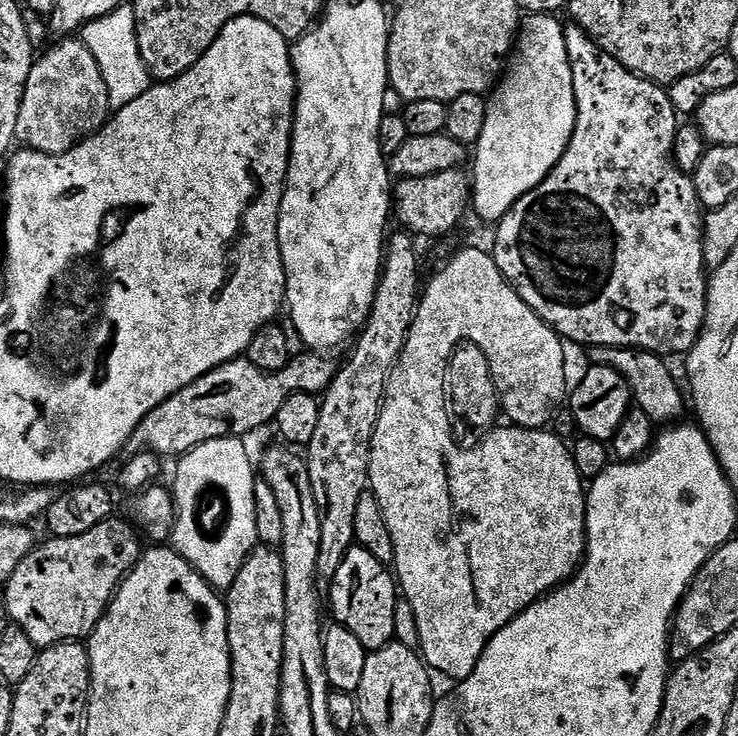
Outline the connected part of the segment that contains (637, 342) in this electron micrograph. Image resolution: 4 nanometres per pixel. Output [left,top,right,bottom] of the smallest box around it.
[490,23,710,354]

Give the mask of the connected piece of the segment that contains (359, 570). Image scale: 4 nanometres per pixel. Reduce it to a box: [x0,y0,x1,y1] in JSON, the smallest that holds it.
[330,546,398,650]

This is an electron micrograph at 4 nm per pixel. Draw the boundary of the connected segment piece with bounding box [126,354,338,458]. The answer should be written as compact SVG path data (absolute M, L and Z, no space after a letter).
M324 354L293 355L292 361L277 372L258 370L246 358L237 358L210 370L198 382L190 382L178 394L166 398L162 406L150 410L142 418L134 434L128 439L126 448L129 453L155 452L161 458L179 458L193 452L211 440L218 438L247 437L247 432L256 432L275 421L279 408L299 392L323 394L332 385L338 368L331 364Z

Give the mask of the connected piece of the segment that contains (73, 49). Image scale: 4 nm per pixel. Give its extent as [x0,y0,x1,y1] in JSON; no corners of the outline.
[16,38,110,156]

